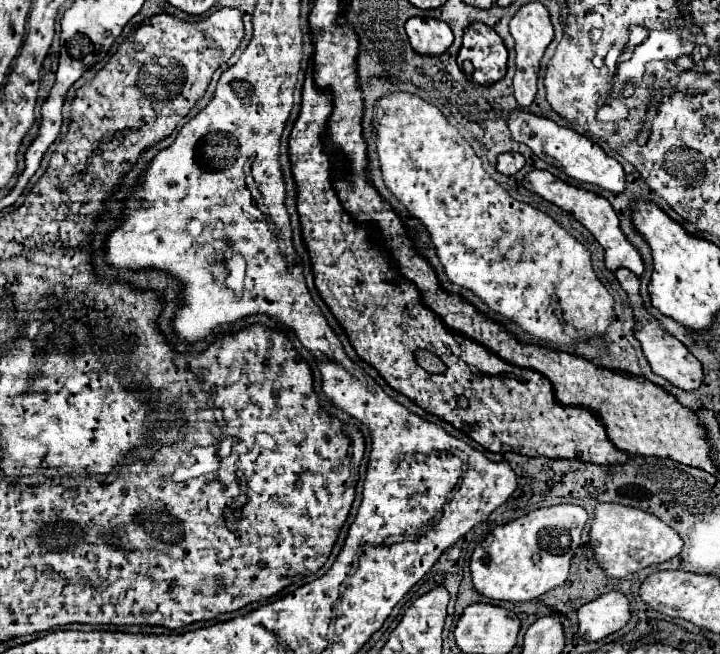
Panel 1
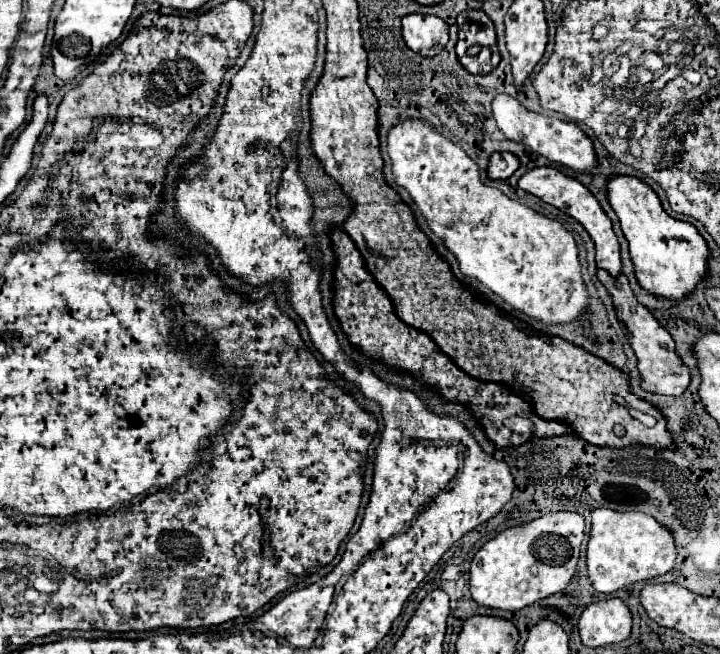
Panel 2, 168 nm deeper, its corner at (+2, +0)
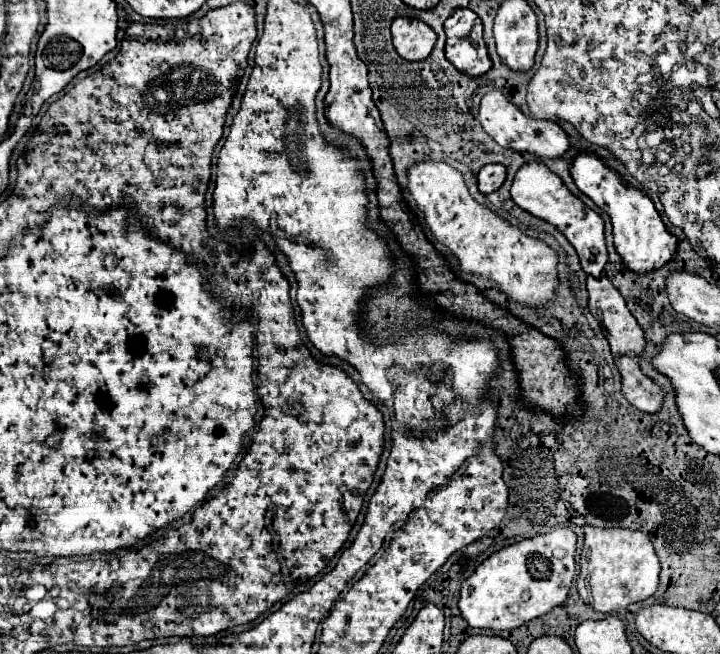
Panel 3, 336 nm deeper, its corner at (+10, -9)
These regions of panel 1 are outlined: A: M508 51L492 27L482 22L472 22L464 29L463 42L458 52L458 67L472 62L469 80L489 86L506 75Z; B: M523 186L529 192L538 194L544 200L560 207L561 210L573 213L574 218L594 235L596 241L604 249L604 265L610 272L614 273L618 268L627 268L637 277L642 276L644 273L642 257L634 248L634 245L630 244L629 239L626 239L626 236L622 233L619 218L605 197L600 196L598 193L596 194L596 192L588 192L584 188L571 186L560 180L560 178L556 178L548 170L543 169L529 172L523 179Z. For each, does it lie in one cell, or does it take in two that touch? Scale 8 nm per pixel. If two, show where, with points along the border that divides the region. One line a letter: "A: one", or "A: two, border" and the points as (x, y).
A: one
B: one

